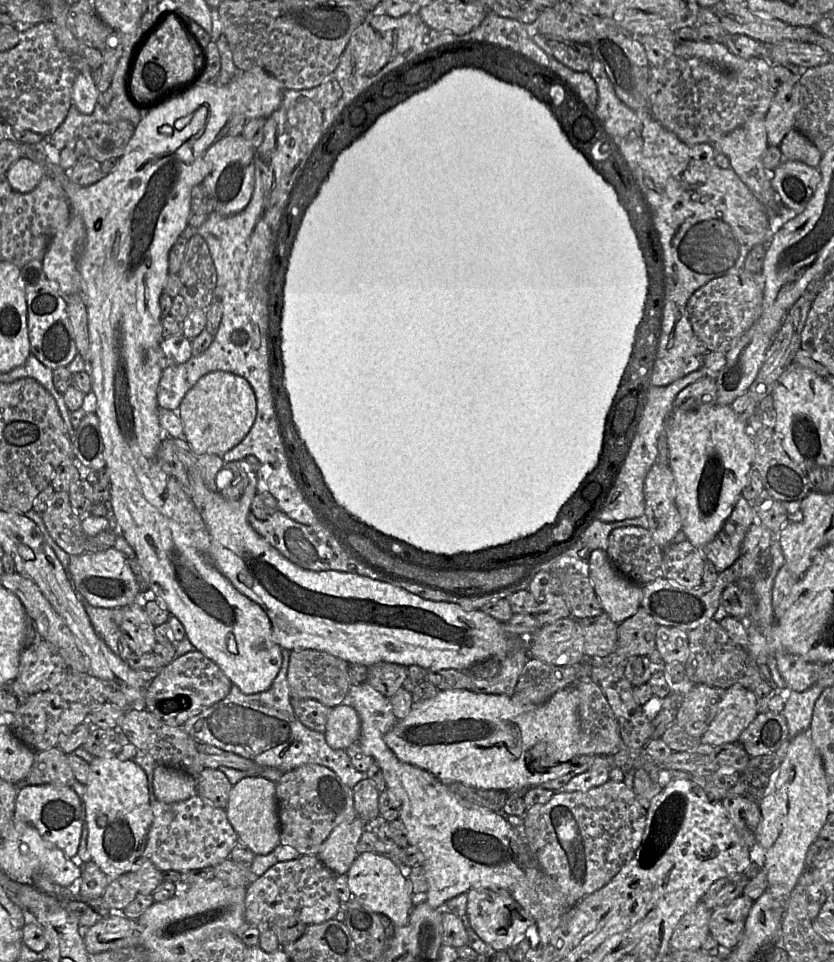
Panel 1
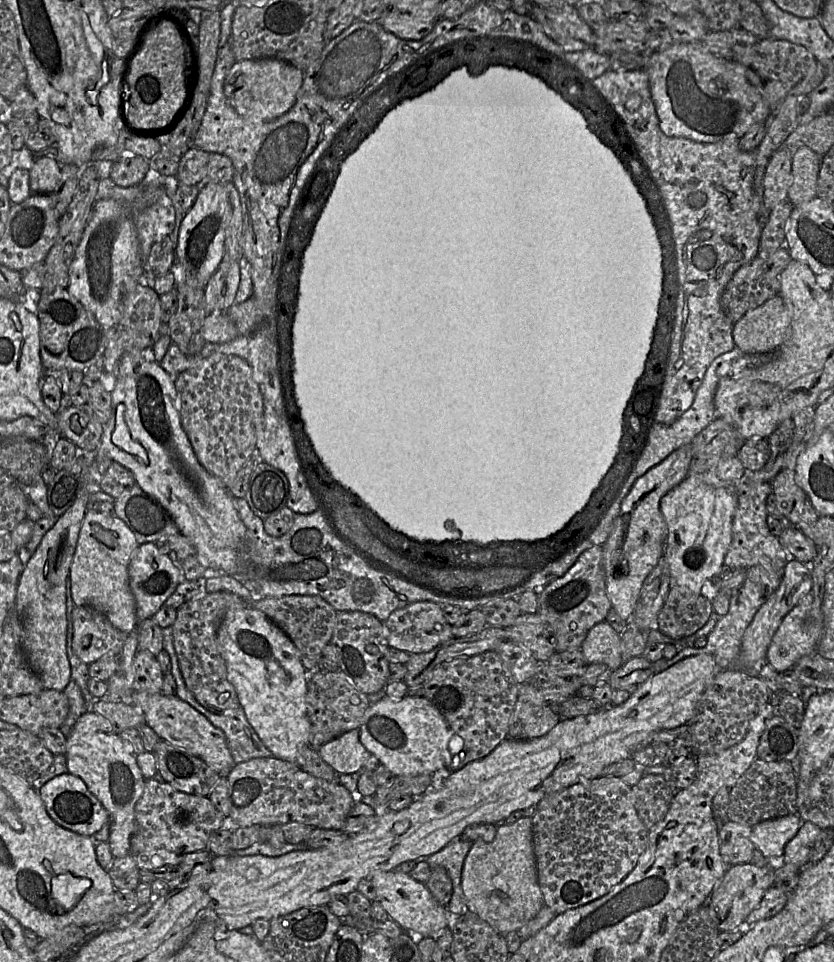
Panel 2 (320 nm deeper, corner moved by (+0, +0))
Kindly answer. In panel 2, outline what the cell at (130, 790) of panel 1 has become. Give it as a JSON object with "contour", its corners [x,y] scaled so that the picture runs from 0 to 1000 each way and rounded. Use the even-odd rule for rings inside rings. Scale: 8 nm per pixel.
{"contour":[[[103,739],[94,746],[80,766],[78,786],[82,802],[96,808],[131,845],[129,876],[135,892],[152,890],[161,863],[162,838],[171,824],[175,811],[156,774],[125,744]]]}

